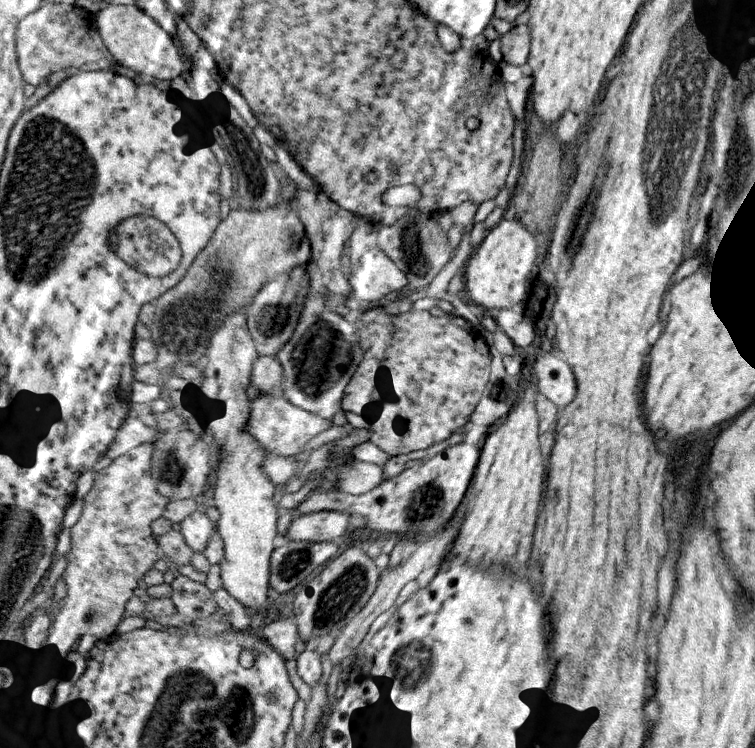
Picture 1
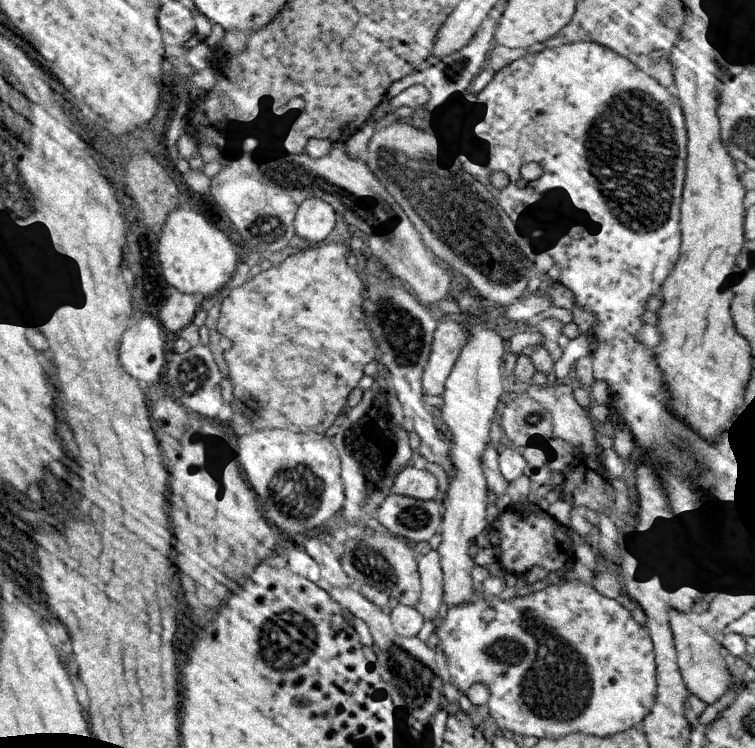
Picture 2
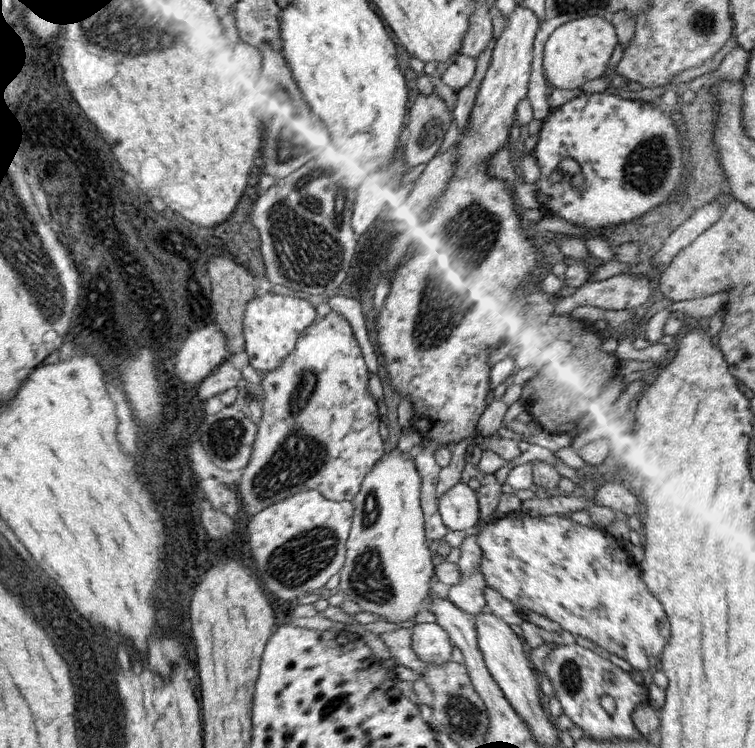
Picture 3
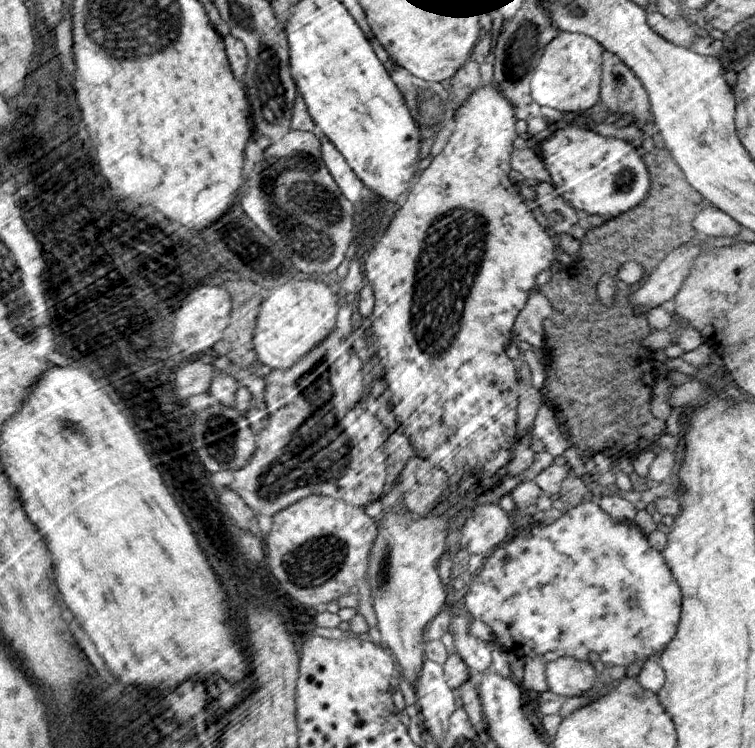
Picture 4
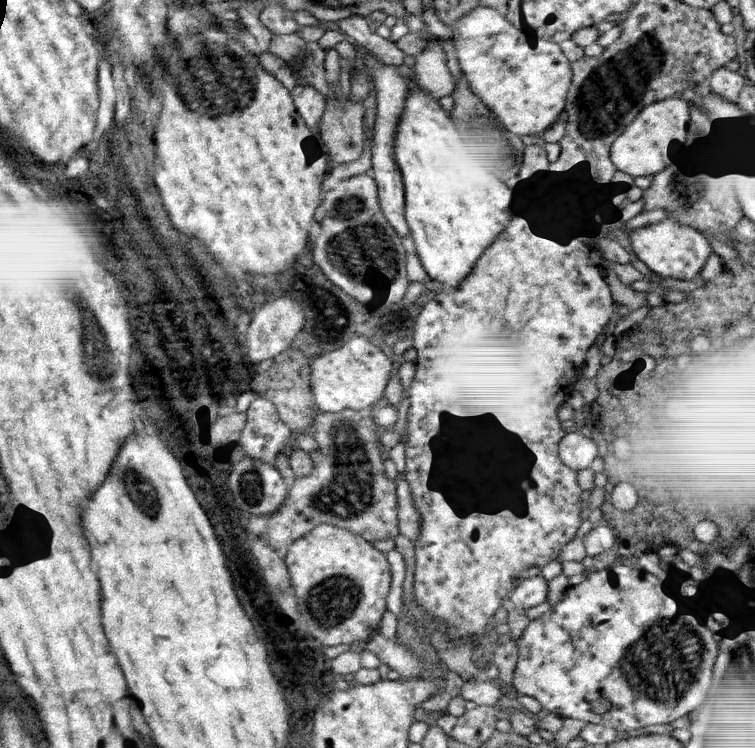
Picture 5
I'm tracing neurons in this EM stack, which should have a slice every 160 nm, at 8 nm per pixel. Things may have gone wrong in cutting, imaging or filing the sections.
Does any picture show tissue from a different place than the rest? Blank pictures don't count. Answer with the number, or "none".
none

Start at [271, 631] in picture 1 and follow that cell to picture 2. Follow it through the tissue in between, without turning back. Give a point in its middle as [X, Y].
[431, 593]

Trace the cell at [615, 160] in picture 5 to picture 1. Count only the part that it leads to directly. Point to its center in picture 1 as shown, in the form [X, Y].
[135, 40]

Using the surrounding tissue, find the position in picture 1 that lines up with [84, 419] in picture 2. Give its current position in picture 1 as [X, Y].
[606, 422]

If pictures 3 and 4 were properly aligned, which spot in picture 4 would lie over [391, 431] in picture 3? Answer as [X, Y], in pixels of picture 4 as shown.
[405, 427]

